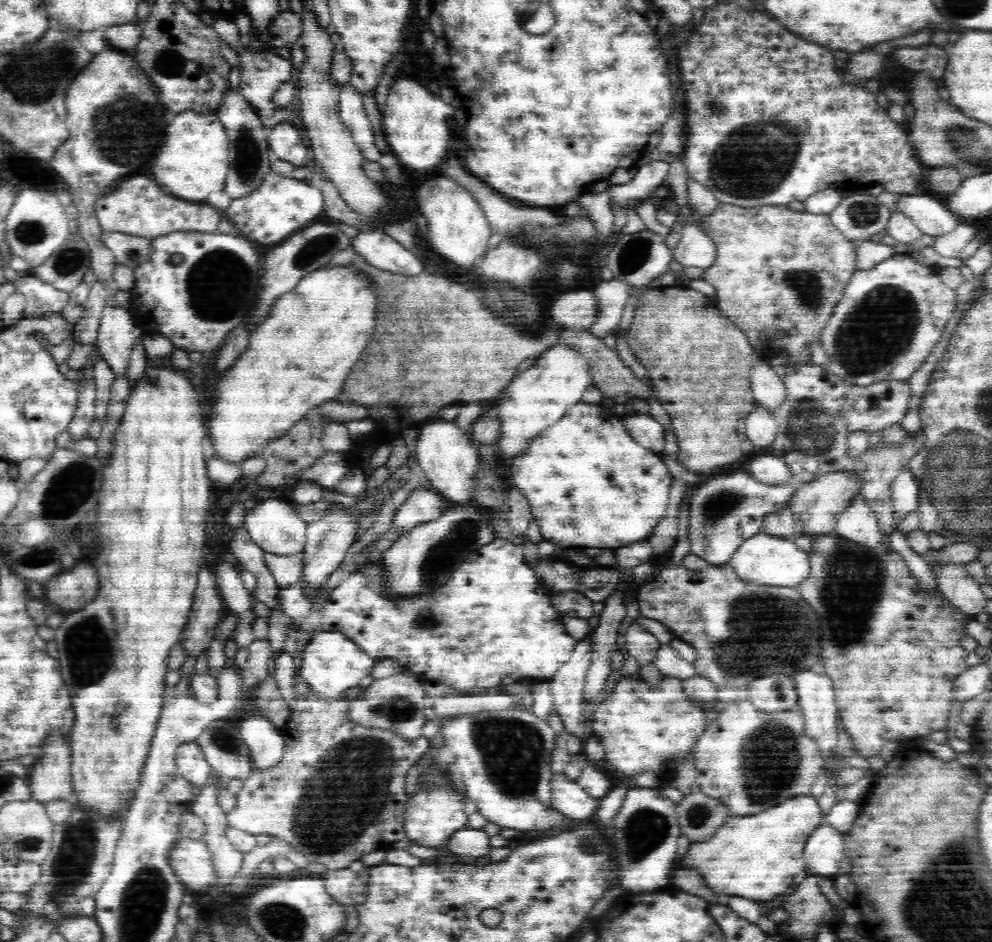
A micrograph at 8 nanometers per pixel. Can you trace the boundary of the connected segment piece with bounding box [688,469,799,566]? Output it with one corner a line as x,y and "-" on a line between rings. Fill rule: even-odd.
745,469
744,472
732,470
706,478
699,482
696,494
690,500
688,539
691,543
690,553
714,566
728,563
744,541
756,536
756,533
762,533
764,518
788,507
791,496
799,485
796,481
764,484

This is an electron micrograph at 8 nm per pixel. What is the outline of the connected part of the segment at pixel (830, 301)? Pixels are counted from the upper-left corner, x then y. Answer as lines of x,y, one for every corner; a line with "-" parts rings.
720,203
712,214
701,217
696,223
713,240
717,250
715,261
704,269
703,278
714,286
724,316
748,335
756,351
766,354
784,352
790,362
810,362
808,346
821,340
846,284
856,271
857,242
845,237
832,223
829,214
796,211
787,205
742,208

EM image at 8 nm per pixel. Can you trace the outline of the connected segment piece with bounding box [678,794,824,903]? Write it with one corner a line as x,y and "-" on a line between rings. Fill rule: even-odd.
811,794
794,796
764,812
731,815
708,842
692,841
686,856
678,864
682,870
698,870
706,886
718,894
772,903
772,898
784,894
793,880
807,873
803,857
805,840
823,823
823,816
818,800

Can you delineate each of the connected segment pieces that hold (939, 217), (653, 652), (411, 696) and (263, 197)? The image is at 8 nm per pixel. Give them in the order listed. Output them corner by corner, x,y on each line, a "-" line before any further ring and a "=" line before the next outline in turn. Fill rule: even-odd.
900,195
896,213
904,213
920,227
923,234
940,236
953,231
960,219
946,208
944,200
932,195
=
631,623
624,634
626,638
625,651
632,655
640,665
655,664
656,656
661,648
661,642
648,632
642,625
=
404,672
391,676
374,679
364,692
360,692
357,698
350,700
350,712
348,717
356,725
381,728
399,734
406,740
418,740
422,737
422,726
426,724
425,702
427,698
425,682
420,681
414,675
=
273,171
250,195
230,200
228,218
240,230
240,234
248,240
256,240
262,244
272,244
288,238
300,228
310,226
322,211
325,202
318,187
308,181
300,181
292,176
279,176

